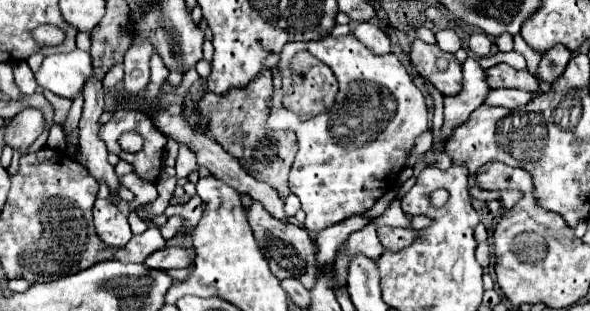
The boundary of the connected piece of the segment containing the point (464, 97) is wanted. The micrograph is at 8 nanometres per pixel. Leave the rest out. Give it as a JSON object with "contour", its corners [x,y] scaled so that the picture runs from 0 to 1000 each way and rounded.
{"contour":[[[793,183],[783,212],[785,283],[773,312],[753,318],[753,402],[746,447],[749,460],[763,441],[763,428],[783,402],[797,363],[814,344],[831,299],[831,273],[824,267],[824,222],[817,222],[808,193]]]}

